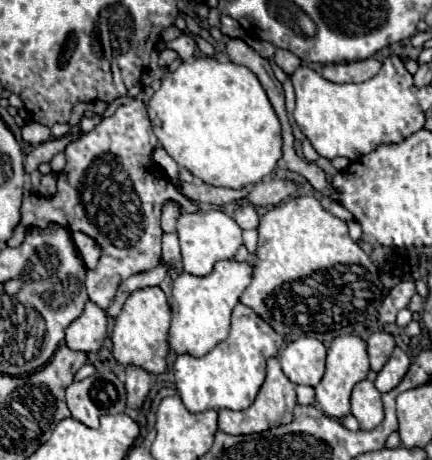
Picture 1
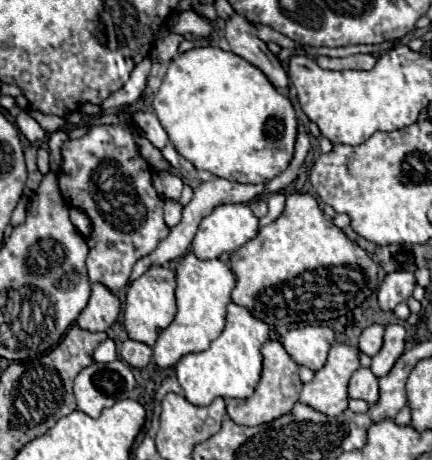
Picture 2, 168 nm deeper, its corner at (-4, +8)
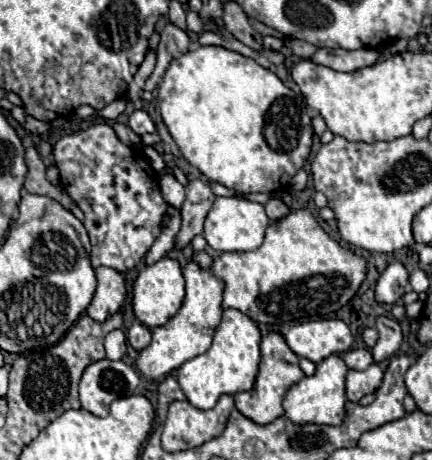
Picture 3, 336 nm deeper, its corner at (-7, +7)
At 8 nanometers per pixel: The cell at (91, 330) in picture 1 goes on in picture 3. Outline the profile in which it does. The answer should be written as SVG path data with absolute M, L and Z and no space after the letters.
M98 267L96 277L98 289L86 313L94 321L106 321L108 317L112 317L112 313L116 313L122 307L122 301L126 297L126 283L124 275L110 267Z

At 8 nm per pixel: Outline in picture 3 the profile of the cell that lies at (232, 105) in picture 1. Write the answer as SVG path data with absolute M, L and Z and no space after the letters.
M204 47L184 53L170 63L158 87L160 113L182 157L198 167L208 181L216 181L238 193L274 193L290 185L290 179L304 167L312 147L312 119L298 105L296 93L288 89L272 71L254 59L224 47Z

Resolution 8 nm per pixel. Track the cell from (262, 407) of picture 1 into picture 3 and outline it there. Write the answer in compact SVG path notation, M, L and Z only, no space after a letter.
M268 333L262 341L260 341L260 371L256 375L256 383L252 391L242 391L234 395L236 401L236 409L240 409L240 413L244 413L246 417L252 417L252 421L256 421L258 425L266 425L272 423L274 419L284 415L282 409L282 397L286 395L286 391L304 377L300 365L298 365L298 355L286 345L284 337L280 333Z

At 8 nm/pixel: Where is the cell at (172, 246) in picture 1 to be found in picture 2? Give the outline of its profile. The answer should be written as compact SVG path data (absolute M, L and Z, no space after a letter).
M165 200L165 224L169 228L175 228L181 222L181 210L183 210L183 206L179 202Z

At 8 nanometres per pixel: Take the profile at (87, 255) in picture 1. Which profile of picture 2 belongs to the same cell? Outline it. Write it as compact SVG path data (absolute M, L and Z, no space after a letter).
M71 208L71 210L69 210L69 216L71 216L71 220L73 220L73 226L75 226L85 238L89 238L93 226L91 226L91 220L85 216L85 212L81 212L81 210L77 210L77 208Z

